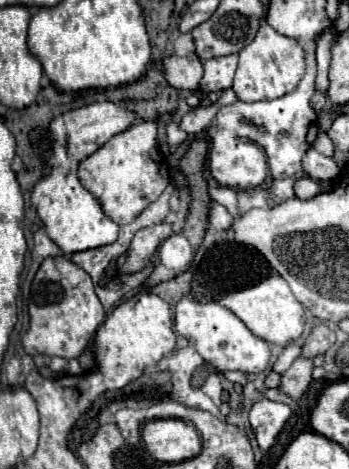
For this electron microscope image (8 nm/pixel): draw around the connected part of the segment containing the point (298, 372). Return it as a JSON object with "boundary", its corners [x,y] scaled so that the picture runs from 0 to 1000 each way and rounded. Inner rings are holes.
{"boundary":[[[854,763],[842,776],[808,797],[797,832],[842,853],[854,853],[894,814],[894,768]]]}

